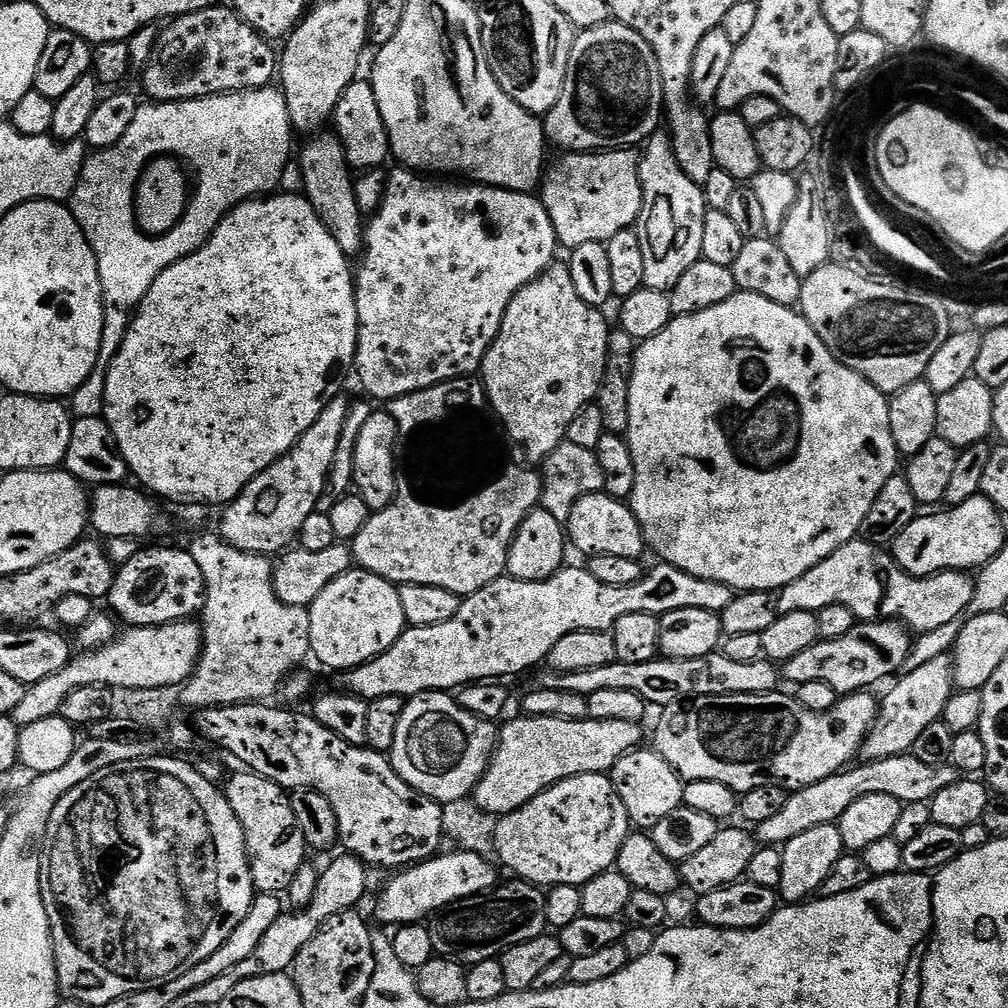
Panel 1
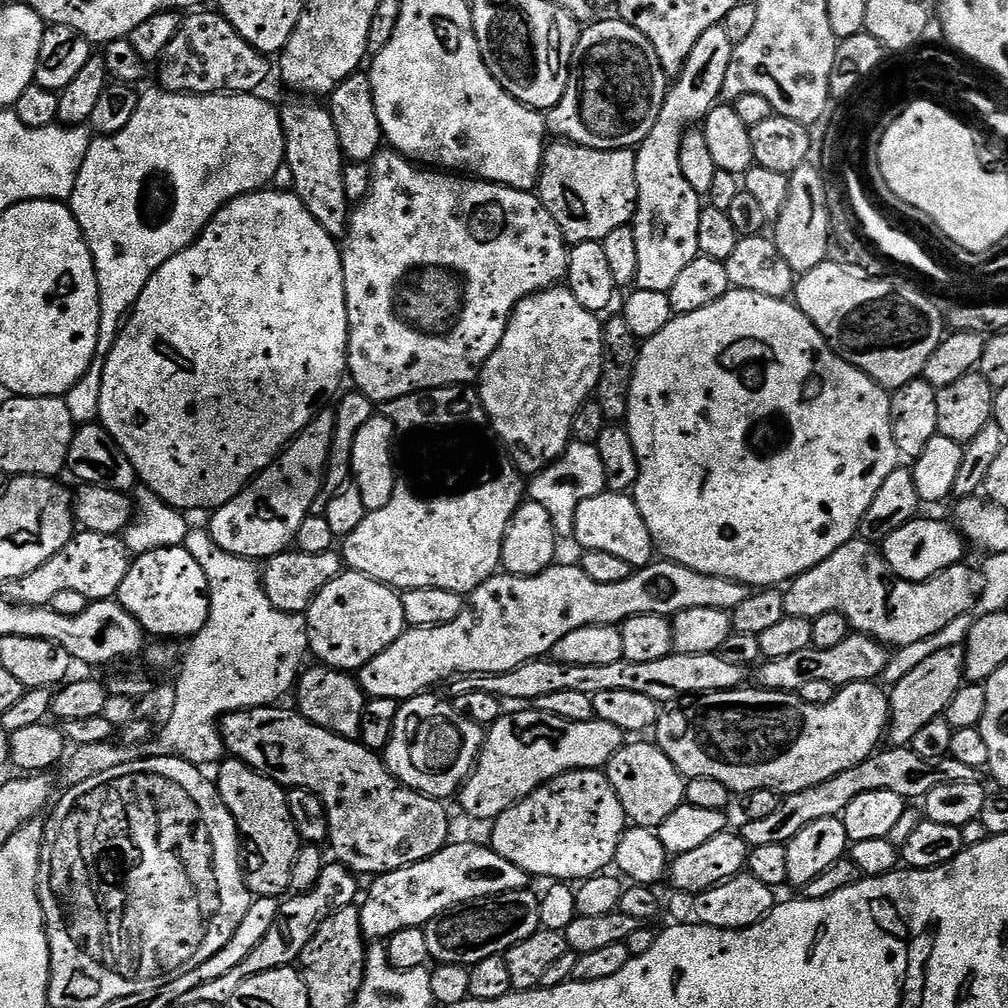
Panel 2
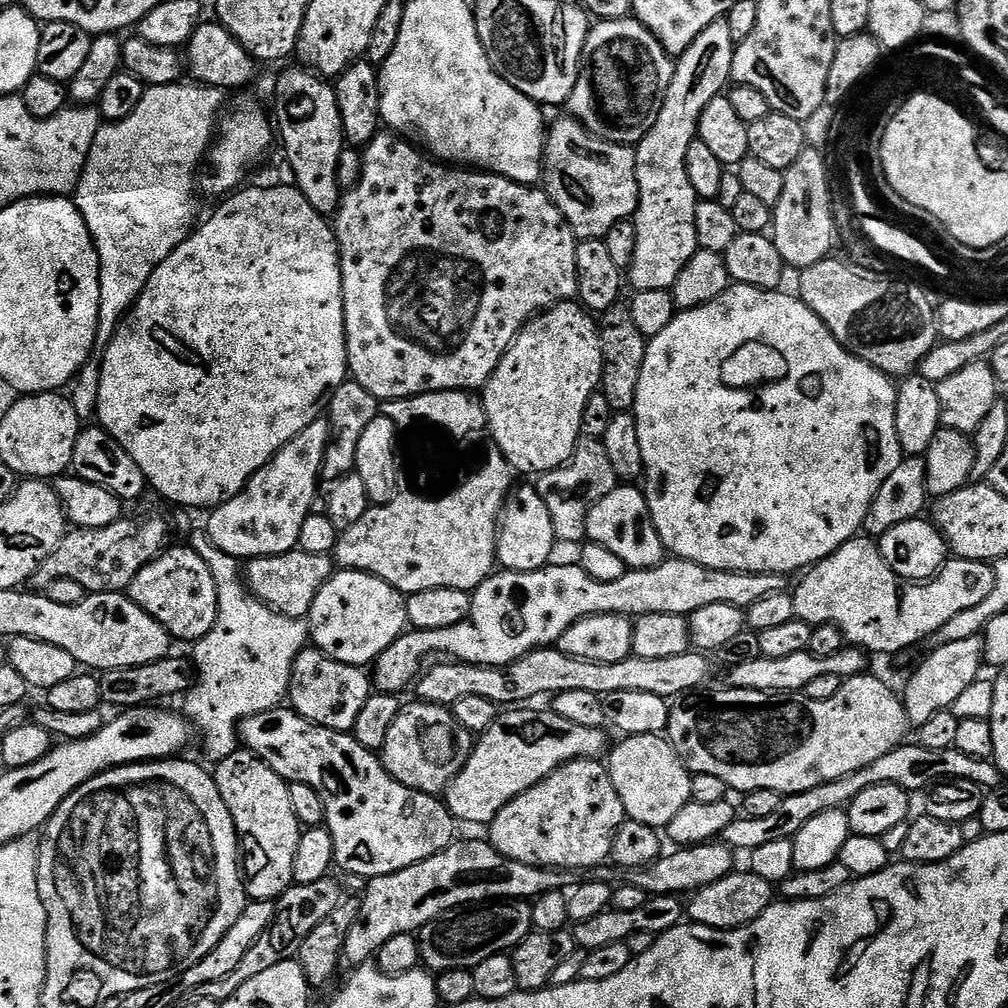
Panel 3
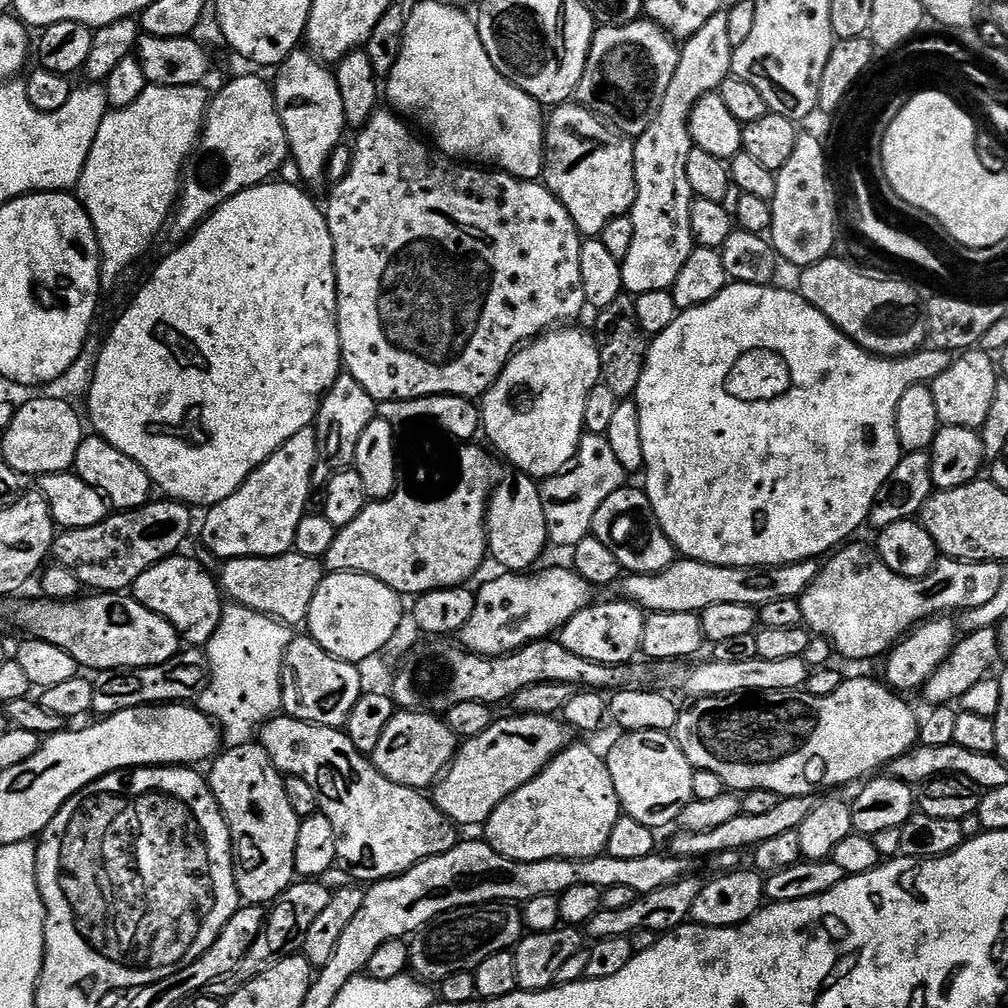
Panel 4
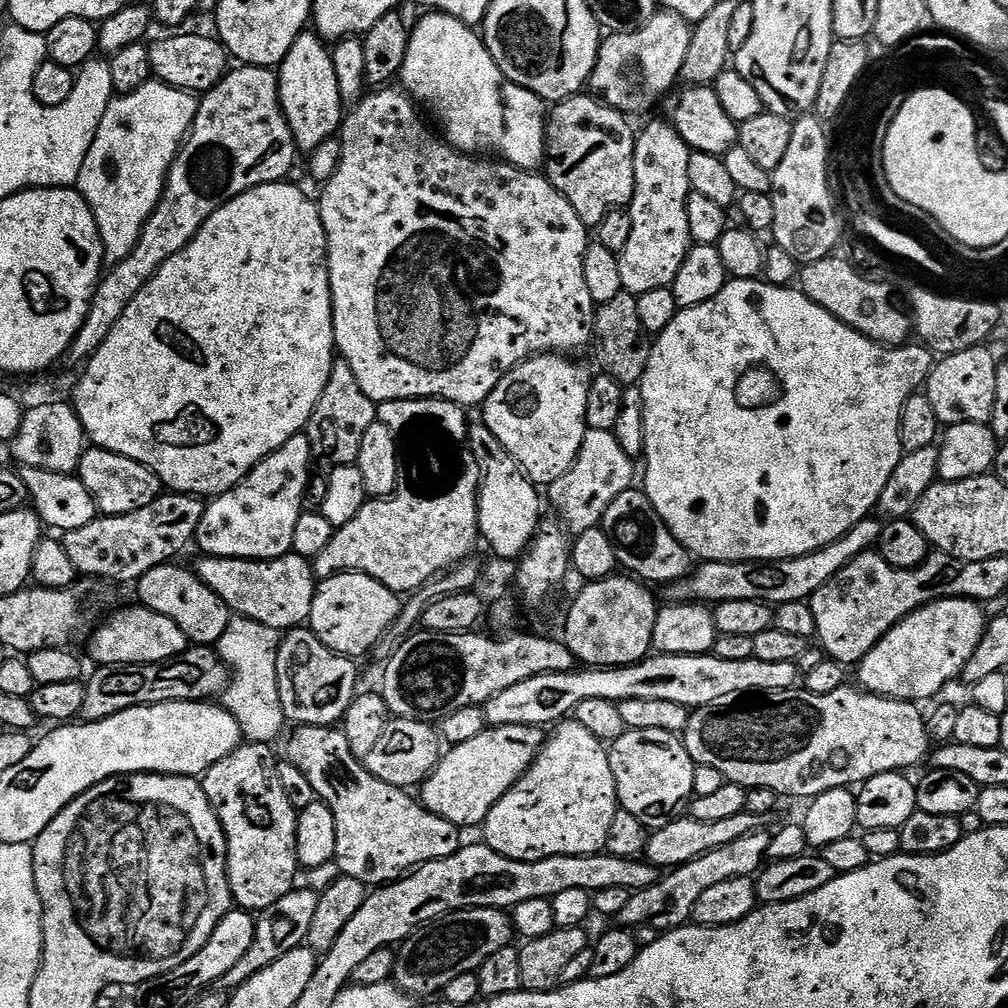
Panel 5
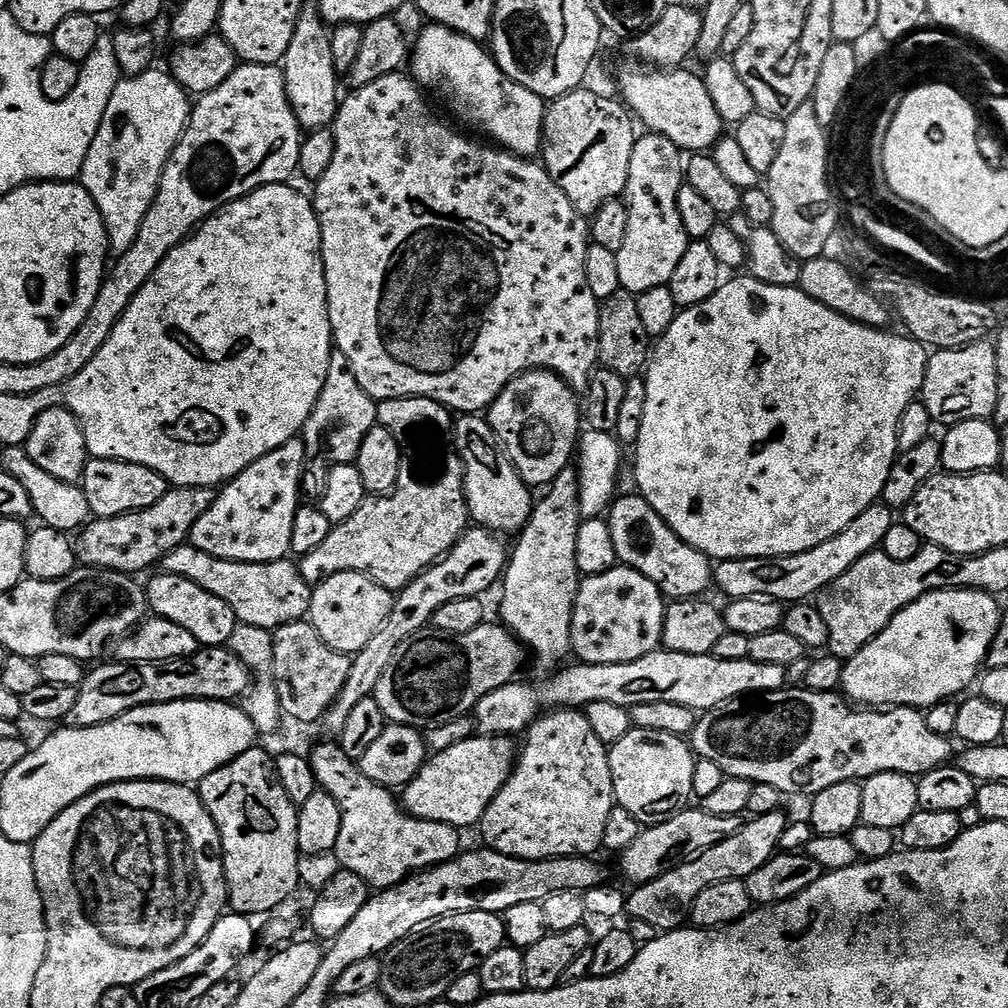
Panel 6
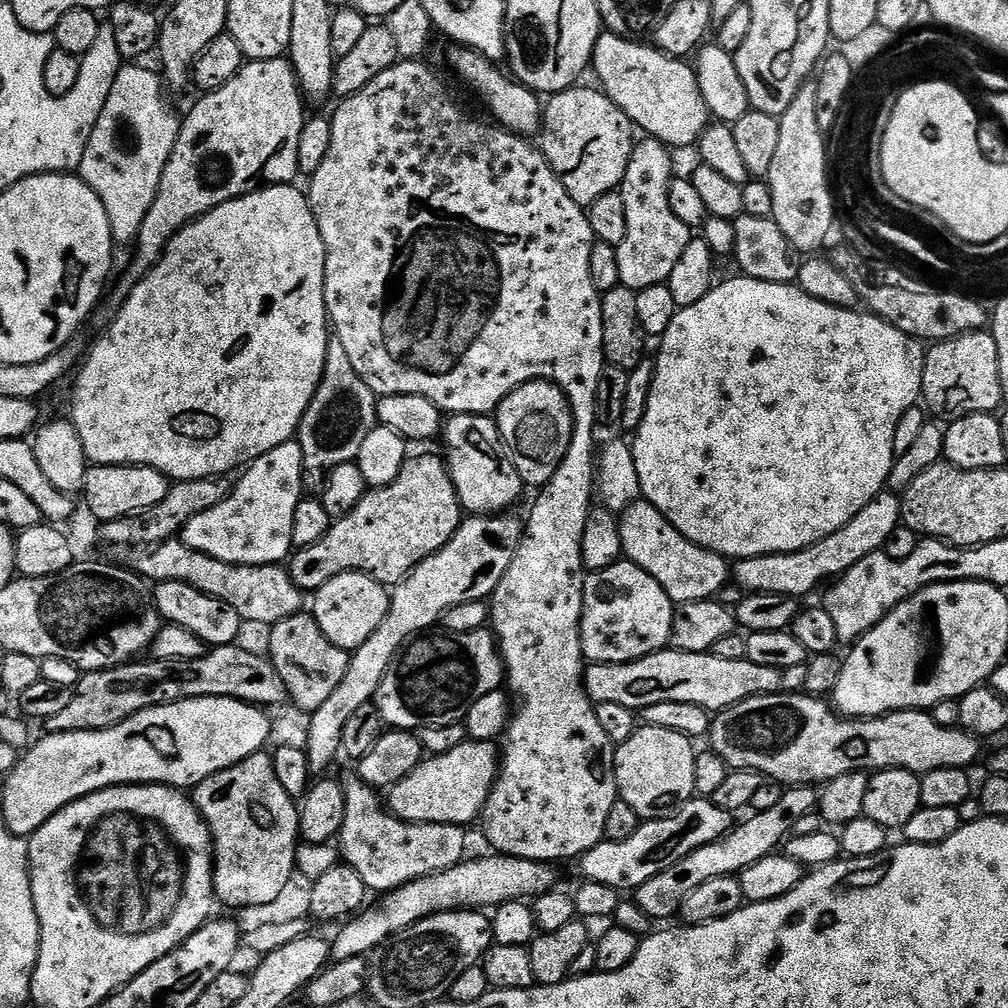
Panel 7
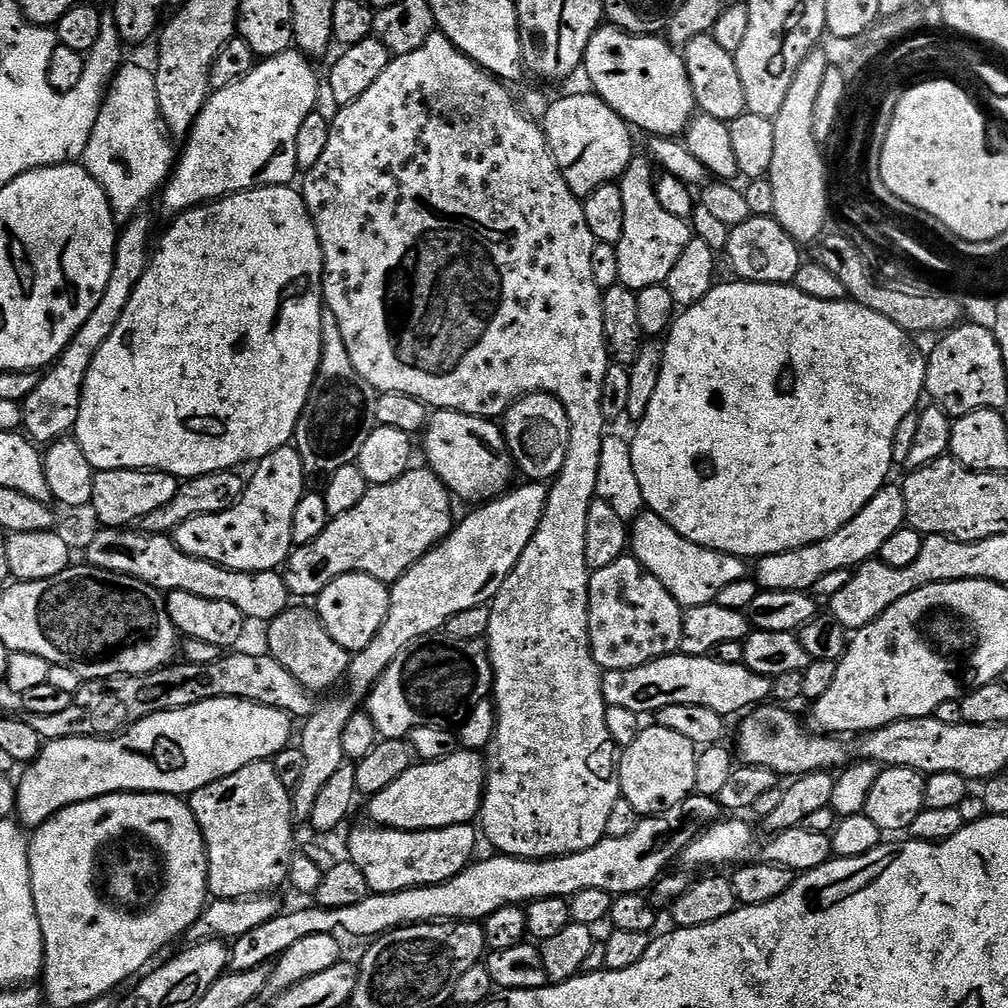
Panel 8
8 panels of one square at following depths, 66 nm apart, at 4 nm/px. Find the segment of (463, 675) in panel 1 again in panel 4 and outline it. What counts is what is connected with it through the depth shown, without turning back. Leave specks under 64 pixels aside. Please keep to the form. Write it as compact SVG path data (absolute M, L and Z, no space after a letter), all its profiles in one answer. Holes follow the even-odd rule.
M678 558L671 567L655 572L652 576L625 575L622 580L623 595L648 614L699 614L710 606L719 606L722 602L734 602L738 606L763 606L770 602L778 602L778 598L799 600L800 595L812 585L820 570L821 565L816 560L803 560L773 568L735 568ZM571 567L548 568L541 576L536 574L499 574L489 584L484 584L476 592L476 609L458 633L459 643L479 653L480 656L505 656L508 652L517 652L522 646L533 644L536 640L549 639L557 630L563 628L574 614L593 603L593 585L588 584Z

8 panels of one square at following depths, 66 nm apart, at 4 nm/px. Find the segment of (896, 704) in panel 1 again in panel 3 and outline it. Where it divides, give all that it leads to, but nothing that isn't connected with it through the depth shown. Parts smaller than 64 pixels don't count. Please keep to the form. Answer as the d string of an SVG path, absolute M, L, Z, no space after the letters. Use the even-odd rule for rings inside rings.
M983 635L962 638L962 642L946 642L945 644L936 644L933 652L921 662L916 673L908 680L908 685L902 691L904 702L904 712L908 715L908 723L912 726L918 726L922 722L927 722L930 717L939 712L951 709L953 702L960 697L966 686L970 686L974 681L981 679L982 665L984 664L984 638Z

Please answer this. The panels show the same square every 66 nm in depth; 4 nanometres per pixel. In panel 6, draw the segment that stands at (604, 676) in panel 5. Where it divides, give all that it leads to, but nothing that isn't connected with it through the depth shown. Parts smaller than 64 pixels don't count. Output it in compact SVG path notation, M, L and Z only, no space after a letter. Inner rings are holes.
M667 650L651 652L646 658L629 664L572 662L549 676L552 677L541 684L513 682L490 690L474 709L477 733L512 738L517 735L515 732L527 733L545 710L583 710L590 702L614 702L614 706L629 710L642 702L678 702L678 706L707 710L728 700L761 692L779 692L786 684L786 669L782 666L766 666L750 659L722 662L711 654L687 656Z

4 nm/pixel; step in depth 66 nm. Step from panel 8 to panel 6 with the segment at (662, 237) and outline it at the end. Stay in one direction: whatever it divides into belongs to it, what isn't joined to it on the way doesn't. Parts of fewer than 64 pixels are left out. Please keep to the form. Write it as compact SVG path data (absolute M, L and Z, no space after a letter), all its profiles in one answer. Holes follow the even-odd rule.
M644 134L637 139L634 154L630 154L630 178L626 199L630 223L626 229L626 243L616 252L618 278L625 292L639 294L663 288L674 278L674 269L686 254L689 238L686 226L678 214L678 190L686 184L686 164L682 153L670 138Z

